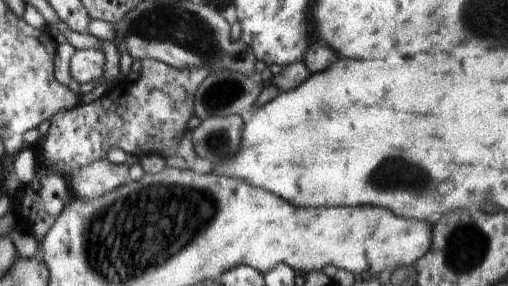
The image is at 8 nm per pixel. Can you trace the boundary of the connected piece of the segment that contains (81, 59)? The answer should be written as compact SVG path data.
M77 50L70 60L71 77L79 84L102 81L105 54L101 50Z

